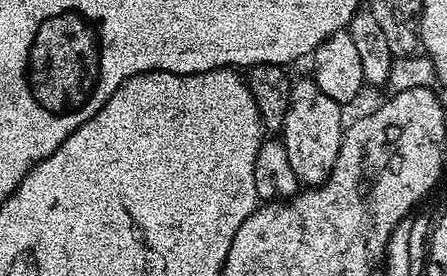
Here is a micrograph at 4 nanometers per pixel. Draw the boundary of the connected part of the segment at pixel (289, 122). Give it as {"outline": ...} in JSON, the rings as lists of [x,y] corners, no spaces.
{"outline":[[[311,78],[294,79],[292,86],[285,125],[281,127],[279,136],[287,150],[291,170],[295,170],[298,181],[305,186],[316,186],[329,179],[335,166],[335,158],[339,158],[343,135],[343,108],[327,98],[327,94],[323,94],[323,90],[319,90],[319,86]]]}

